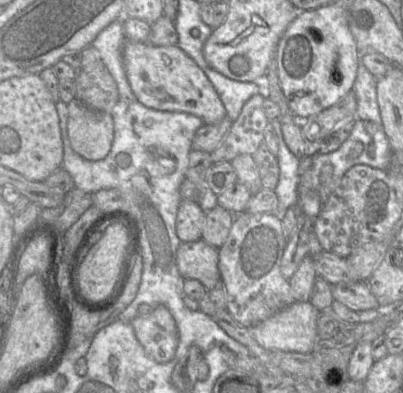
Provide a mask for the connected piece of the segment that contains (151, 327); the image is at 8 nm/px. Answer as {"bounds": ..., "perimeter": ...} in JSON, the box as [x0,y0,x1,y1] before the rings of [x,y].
{"bounds":[130,305,179,363],"perimeter":[[[158,305],[150,315],[136,316],[130,323],[138,341],[151,359],[157,363],[167,363],[174,359],[179,332],[166,306]]]}

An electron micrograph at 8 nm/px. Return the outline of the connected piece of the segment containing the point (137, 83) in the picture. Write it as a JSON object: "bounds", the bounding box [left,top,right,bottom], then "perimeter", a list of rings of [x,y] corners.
{"bounds":[123,40,226,124],"perimeter":[[[127,40],[123,47],[123,63],[131,90],[144,106],[160,111],[190,113],[199,117],[204,124],[217,124],[226,117],[226,109],[214,86],[204,71],[178,45],[154,46],[147,42]]]}

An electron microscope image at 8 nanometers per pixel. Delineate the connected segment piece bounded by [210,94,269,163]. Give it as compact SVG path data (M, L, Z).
M256 94L244 104L220 145L210 153L212 163L231 162L240 154L252 155L257 151L264 141L265 129L269 123L263 102L263 95Z

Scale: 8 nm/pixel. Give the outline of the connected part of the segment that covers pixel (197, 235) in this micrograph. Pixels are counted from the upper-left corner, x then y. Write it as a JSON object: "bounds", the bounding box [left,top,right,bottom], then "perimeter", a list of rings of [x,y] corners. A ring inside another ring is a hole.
{"bounds":[176,199,206,242],"perimeter":[[[182,199],[176,217],[176,234],[181,242],[202,239],[206,213],[194,200]]]}

